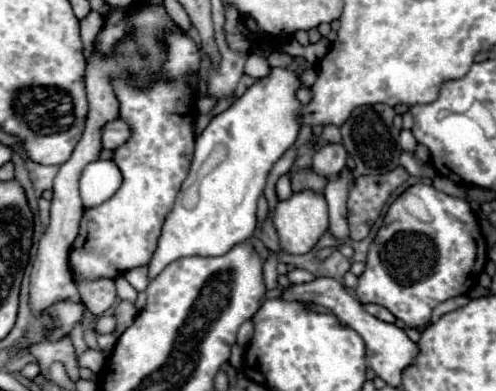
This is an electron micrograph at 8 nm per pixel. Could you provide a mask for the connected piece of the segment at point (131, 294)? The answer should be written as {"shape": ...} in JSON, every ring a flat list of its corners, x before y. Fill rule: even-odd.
{"shape":[[118,275,116,279,116,293,122,301,130,301,130,303,136,303,136,297,138,297,138,291,124,279,124,275]]}

